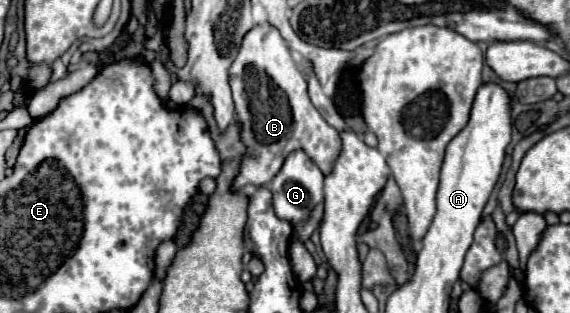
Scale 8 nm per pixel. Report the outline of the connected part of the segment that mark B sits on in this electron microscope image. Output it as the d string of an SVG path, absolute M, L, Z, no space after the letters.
M274 25L252 27L240 45L238 57L230 65L230 89L236 105L236 125L240 125L240 139L246 147L238 175L230 189L240 191L246 185L266 185L282 167L290 151L302 149L324 171L330 171L334 155L338 155L338 131L330 127L316 111L306 93L306 79L296 67L286 41Z

